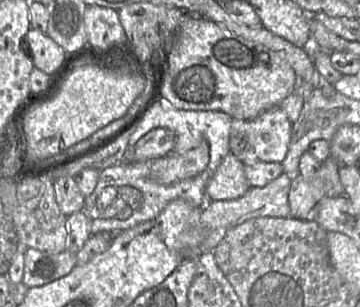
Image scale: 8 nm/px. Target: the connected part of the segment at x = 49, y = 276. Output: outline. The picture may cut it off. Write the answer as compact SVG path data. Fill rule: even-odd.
M34 248L24 250L22 283L29 288L42 286L68 275L77 263L77 253L50 253Z

